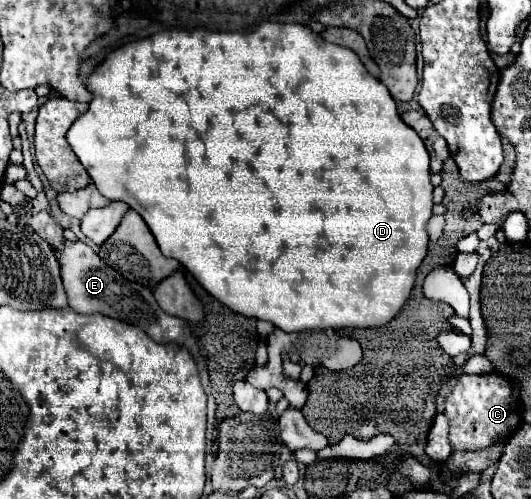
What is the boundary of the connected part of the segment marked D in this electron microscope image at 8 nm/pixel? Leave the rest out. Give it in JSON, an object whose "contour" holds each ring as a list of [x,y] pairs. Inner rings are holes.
{"contour":[[[265,21],[258,25],[245,26],[241,31],[211,31],[211,29],[173,29],[173,31],[163,31],[159,35],[147,37],[139,41],[125,43],[123,47],[111,51],[89,75],[87,85],[89,91],[93,91],[93,99],[89,101],[89,107],[83,115],[77,117],[77,121],[71,125],[71,129],[67,131],[67,141],[71,143],[71,149],[75,151],[77,159],[81,161],[81,165],[87,169],[91,181],[97,185],[97,189],[101,191],[101,195],[105,195],[111,201],[125,201],[131,209],[135,209],[145,223],[149,223],[151,233],[155,235],[159,249],[165,257],[177,259],[215,299],[219,299],[223,305],[227,305],[231,311],[241,313],[245,317],[257,317],[263,321],[271,321],[273,325],[281,327],[283,331],[291,333],[291,331],[305,331],[305,329],[343,329],[343,327],[379,327],[383,323],[387,323],[389,319],[393,319],[397,315],[397,311],[401,311],[401,307],[405,305],[405,301],[411,295],[413,283],[415,283],[415,271],[421,265],[423,257],[427,255],[427,231],[425,231],[425,223],[429,221],[431,207],[433,207],[433,185],[431,185],[431,173],[429,173],[429,153],[421,141],[421,137],[417,137],[417,133],[405,125],[397,113],[397,105],[393,101],[393,97],[389,95],[387,87],[377,81],[375,77],[371,77],[365,69],[365,65],[359,61],[357,53],[349,51],[347,47],[337,47],[333,43],[325,43],[325,39],[321,39],[321,35],[313,33],[307,25],[299,23],[281,23]]]}

